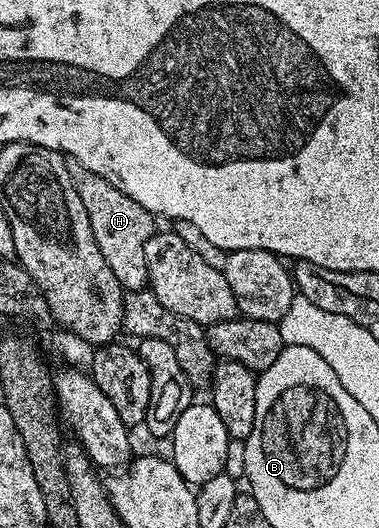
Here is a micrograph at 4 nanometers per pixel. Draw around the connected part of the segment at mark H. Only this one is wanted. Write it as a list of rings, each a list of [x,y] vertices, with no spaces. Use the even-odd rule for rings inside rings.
[[[67,157],[67,166],[77,187],[77,195],[81,195],[81,203],[85,203],[85,212],[89,214],[89,227],[93,227],[93,239],[97,239],[97,247],[101,247],[105,263],[109,263],[113,275],[117,275],[124,290],[148,288],[145,245],[157,231],[156,218],[145,207],[141,207],[137,199],[129,199],[125,191],[113,187],[113,183],[101,179],[101,175],[77,163],[77,159]]]

